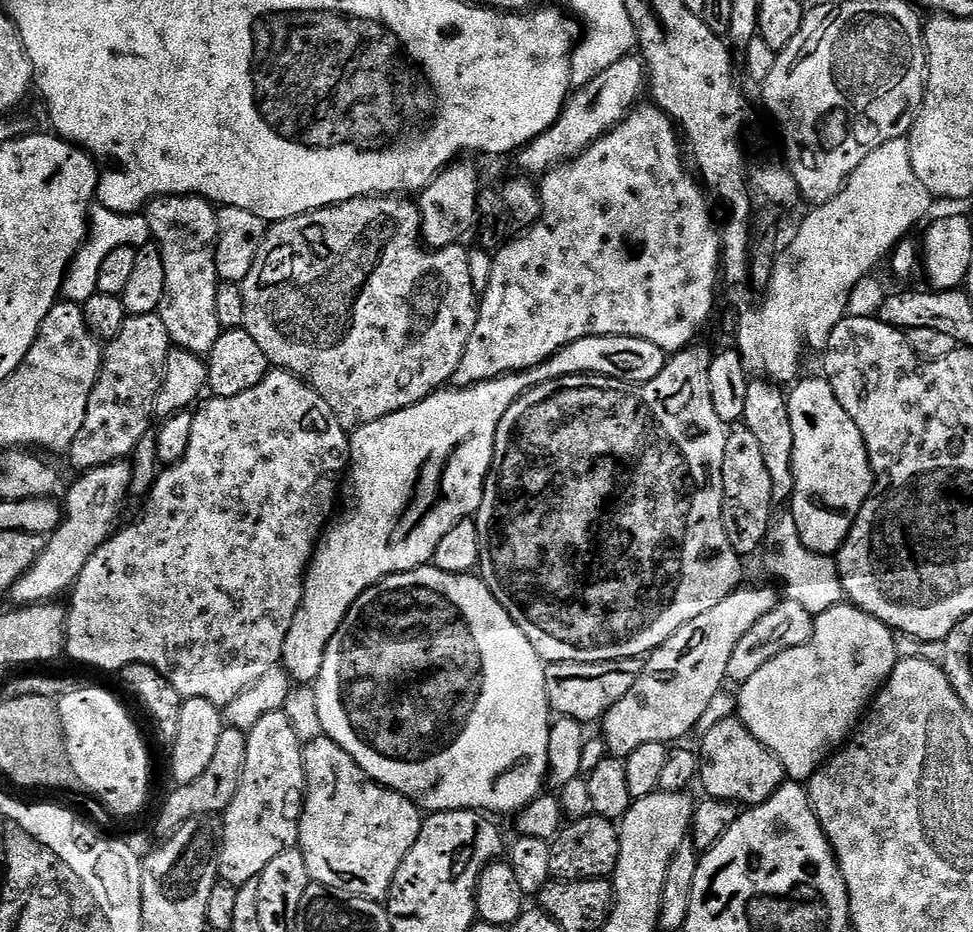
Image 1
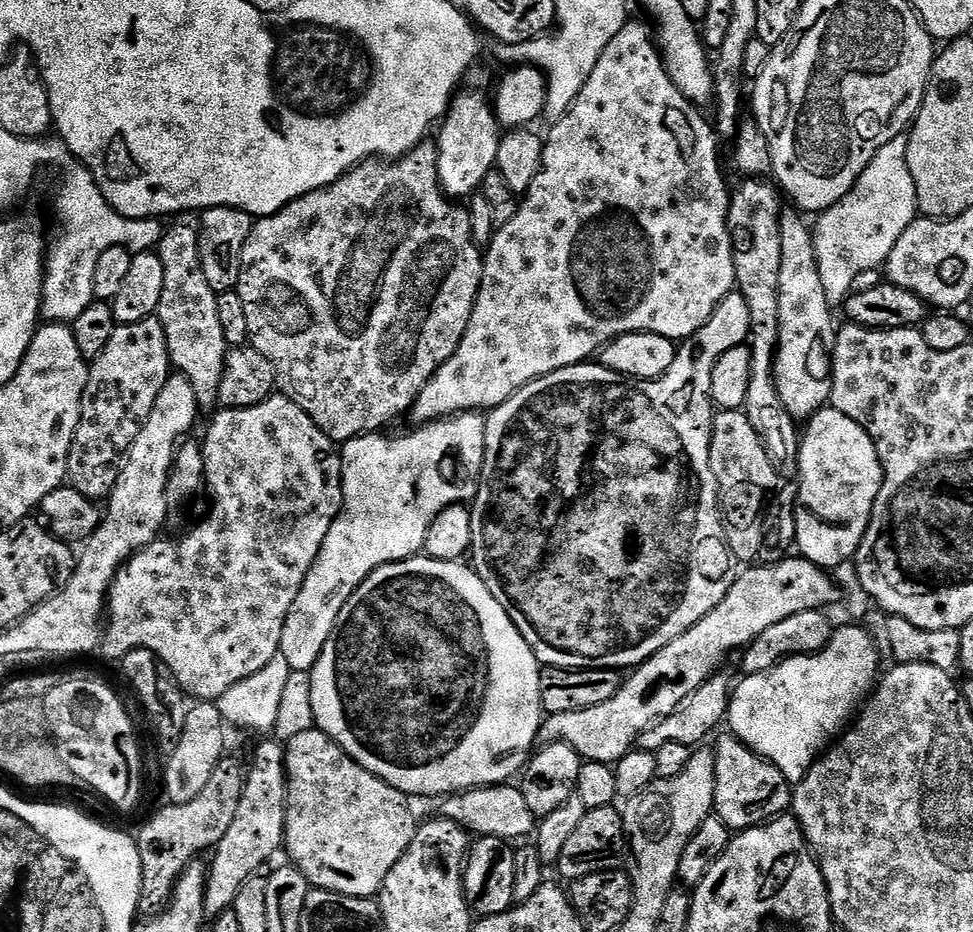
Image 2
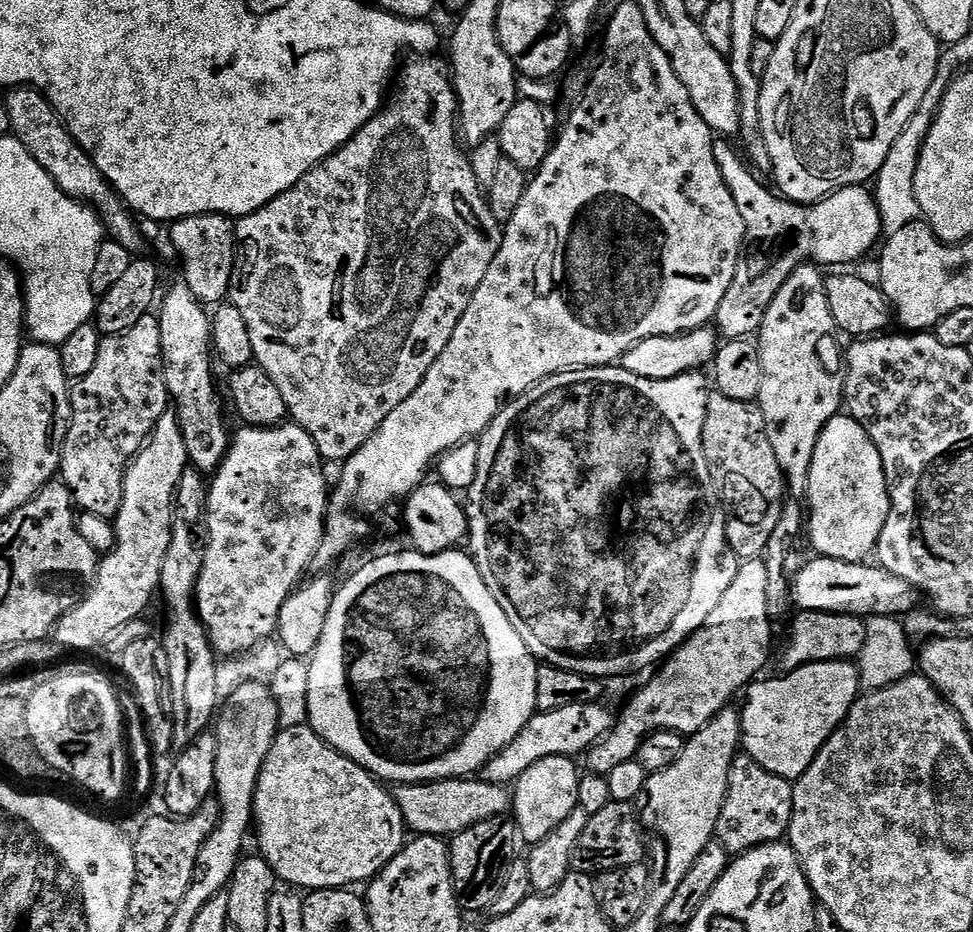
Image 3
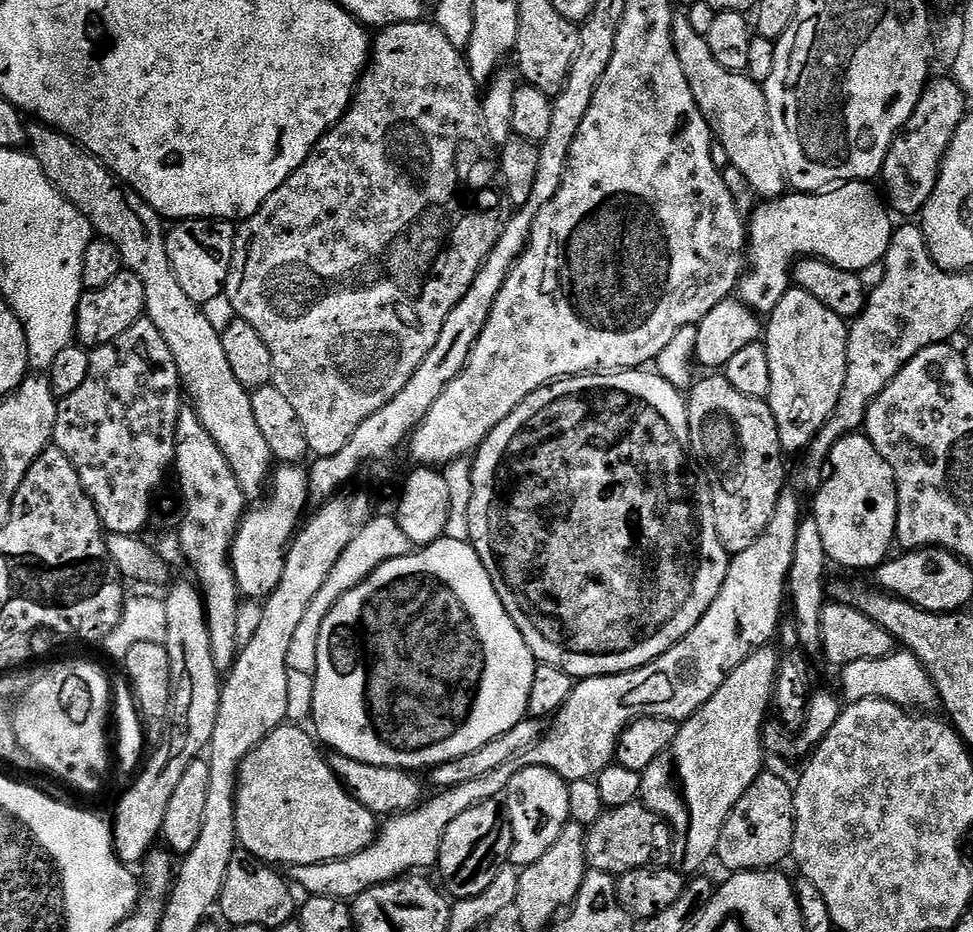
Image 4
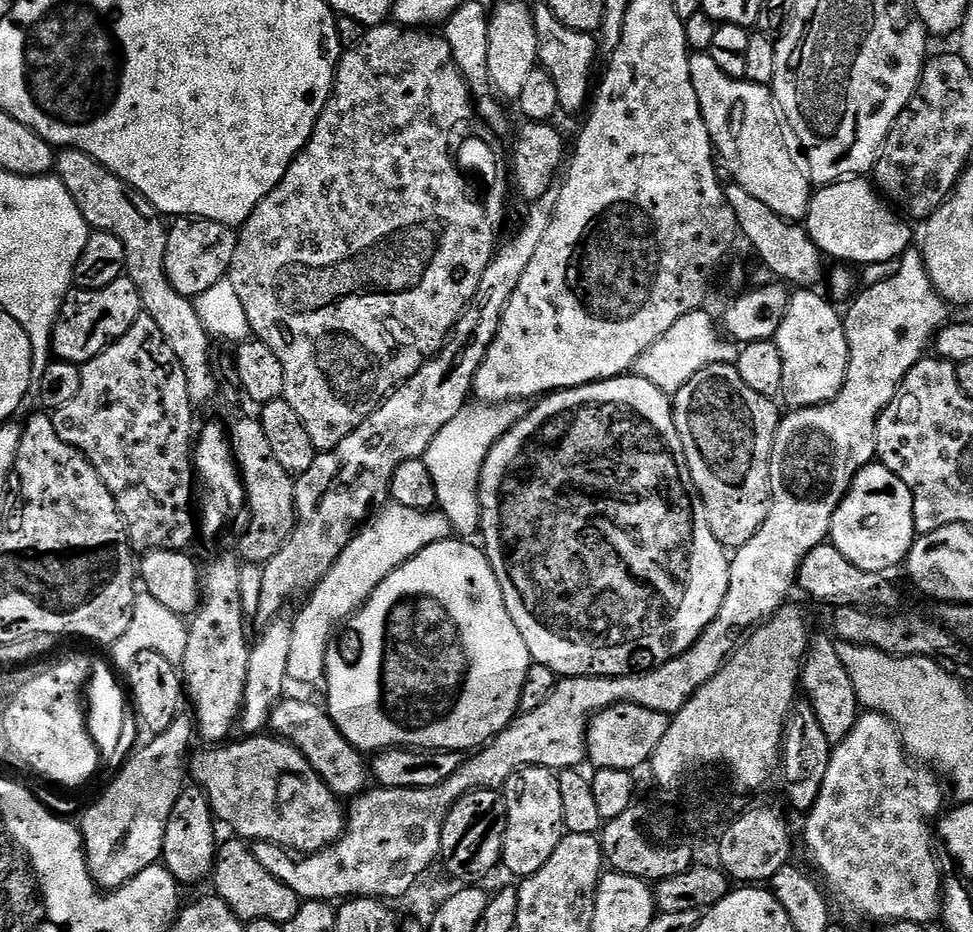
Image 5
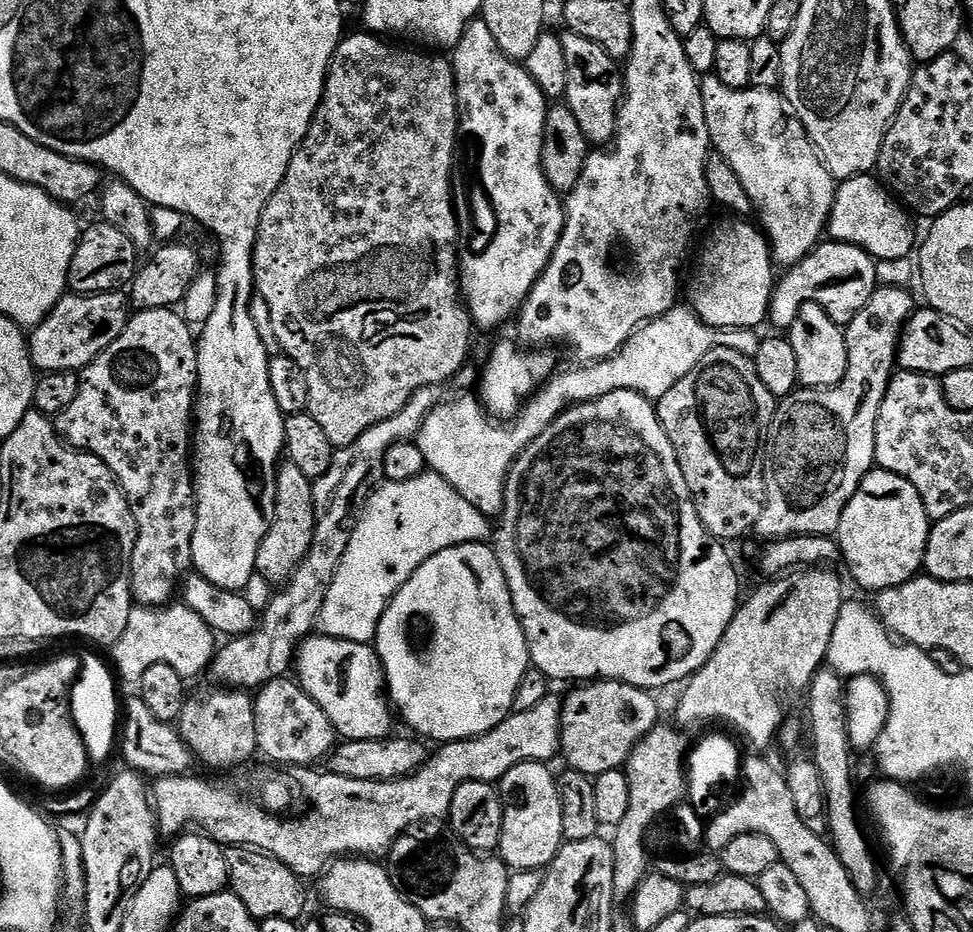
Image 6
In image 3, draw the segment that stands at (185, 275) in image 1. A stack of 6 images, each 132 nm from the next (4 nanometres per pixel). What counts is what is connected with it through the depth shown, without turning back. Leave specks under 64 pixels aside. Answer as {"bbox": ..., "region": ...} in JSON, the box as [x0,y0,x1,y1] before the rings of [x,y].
{"bbox":[158,282,230,474],"region":[[[176,282],[166,292],[167,288],[158,304],[158,319],[168,395],[174,401],[182,438],[186,438],[189,465],[199,472],[214,474],[222,466],[224,455],[228,452],[230,431],[228,420],[224,417],[224,404],[216,389],[216,372],[212,369],[212,321],[205,305],[190,294],[190,286]]]}

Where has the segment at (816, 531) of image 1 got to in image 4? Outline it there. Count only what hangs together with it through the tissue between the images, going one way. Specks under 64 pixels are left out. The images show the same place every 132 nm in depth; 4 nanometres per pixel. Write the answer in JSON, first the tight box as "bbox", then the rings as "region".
{"bbox":[814,434,898,570],"region":[[[849,434],[843,436],[837,444],[832,448],[832,455],[830,457],[830,468],[832,464],[832,473],[827,473],[826,479],[819,485],[816,496],[816,512],[814,518],[818,522],[818,534],[822,534],[822,546],[826,546],[826,554],[829,561],[833,565],[841,564],[844,568],[869,568],[875,570],[889,559],[890,553],[888,552],[894,548],[894,541],[896,540],[896,519],[898,518],[898,494],[896,493],[896,479],[894,478],[894,470],[890,470],[890,466],[886,462],[886,458],[882,458],[882,454],[878,454],[878,450],[870,443],[867,435],[864,434]]]}

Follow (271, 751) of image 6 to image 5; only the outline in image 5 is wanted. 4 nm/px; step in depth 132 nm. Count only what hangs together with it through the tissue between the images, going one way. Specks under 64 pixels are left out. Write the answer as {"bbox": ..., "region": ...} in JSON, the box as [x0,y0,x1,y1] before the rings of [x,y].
{"bbox":[270,698,370,798],"region":[[[285,698],[272,709],[270,728],[279,739],[287,740],[288,743],[296,747],[306,757],[310,762],[310,766],[314,766],[314,770],[328,783],[328,789],[337,798],[345,798],[344,796],[348,796],[347,798],[355,798],[369,787],[370,768],[366,763],[365,757],[336,729],[336,723],[328,717],[327,711],[321,705],[319,708],[318,705],[311,704],[308,700],[291,700],[291,698]]]}

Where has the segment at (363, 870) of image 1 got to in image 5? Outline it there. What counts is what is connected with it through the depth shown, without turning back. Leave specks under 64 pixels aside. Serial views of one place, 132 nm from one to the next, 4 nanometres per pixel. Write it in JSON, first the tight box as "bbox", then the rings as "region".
{"bbox":[191,734,346,854],"region":[[[248,734],[240,739],[244,740],[212,746],[207,749],[209,752],[200,752],[197,756],[195,753],[191,757],[191,779],[193,776],[196,779],[193,781],[207,792],[213,817],[221,825],[229,824],[236,831],[233,833],[245,842],[265,840],[296,854],[320,852],[335,844],[346,831],[346,808],[306,757],[287,740],[272,734]]]}

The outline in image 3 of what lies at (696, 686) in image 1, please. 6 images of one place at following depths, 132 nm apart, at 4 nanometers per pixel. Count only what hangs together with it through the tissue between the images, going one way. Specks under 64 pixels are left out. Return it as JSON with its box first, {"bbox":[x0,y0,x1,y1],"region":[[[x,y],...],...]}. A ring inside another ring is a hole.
{"bbox":[482,556,922,786],"region":[[[816,556],[801,566],[800,573],[791,581],[790,595],[793,605],[800,612],[833,612],[861,618],[903,618],[908,612],[916,610],[921,603],[919,600],[922,600],[921,593],[910,582],[890,574],[875,563],[851,564],[825,556]],[[600,702],[594,704],[575,704],[574,706],[565,706],[562,710],[537,711],[536,715],[530,718],[530,722],[526,722],[526,726],[518,734],[518,738],[514,738],[514,742],[510,742],[510,746],[498,750],[498,754],[494,754],[494,758],[490,758],[484,763],[482,769],[483,780],[491,784],[512,786],[515,785],[518,778],[522,778],[522,774],[526,774],[526,770],[530,770],[530,766],[534,766],[534,762],[542,762],[542,758],[554,758],[555,756],[576,758],[579,757],[579,752],[580,755],[587,753],[589,748],[599,744],[612,731],[614,723],[613,713],[608,713],[602,705],[603,703]]]}

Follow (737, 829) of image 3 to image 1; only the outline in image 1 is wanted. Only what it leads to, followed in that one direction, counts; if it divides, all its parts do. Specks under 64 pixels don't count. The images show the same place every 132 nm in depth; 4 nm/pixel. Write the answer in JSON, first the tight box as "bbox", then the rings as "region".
{"bbox":[698,715,786,806],"region":[[[735,715],[728,716],[725,720],[716,720],[708,728],[704,741],[698,747],[700,758],[700,774],[698,777],[699,787],[704,787],[703,795],[714,800],[728,800],[737,806],[755,806],[769,800],[783,784],[786,783],[784,767],[778,758]]]}

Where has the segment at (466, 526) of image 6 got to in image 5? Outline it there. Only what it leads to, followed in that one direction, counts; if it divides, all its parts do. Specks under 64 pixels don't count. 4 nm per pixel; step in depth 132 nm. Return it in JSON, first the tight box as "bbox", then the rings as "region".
{"bbox":[288,502,453,685],"region":[[[392,502],[377,511],[375,516],[367,527],[353,536],[346,550],[342,550],[326,578],[322,578],[320,585],[303,601],[304,609],[291,623],[288,679],[293,685],[321,683],[324,680],[328,643],[334,638],[338,626],[343,625],[348,617],[355,616],[370,594],[374,594],[377,586],[391,572],[398,570],[398,566],[426,550],[426,546],[447,540],[453,535],[452,523],[439,510],[423,512]]]}

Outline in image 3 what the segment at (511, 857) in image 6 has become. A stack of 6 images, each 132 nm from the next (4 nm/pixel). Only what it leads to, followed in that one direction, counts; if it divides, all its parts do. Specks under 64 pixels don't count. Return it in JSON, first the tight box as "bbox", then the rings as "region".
{"bbox":[511,756,582,845],"region":[[[570,756],[542,758],[542,762],[534,762],[534,766],[516,780],[511,793],[511,811],[521,841],[528,840],[529,845],[542,842],[546,834],[551,834],[556,827],[562,826],[562,822],[566,822],[566,818],[570,818],[578,806],[578,782],[582,775],[581,769],[576,769],[576,763]]]}

